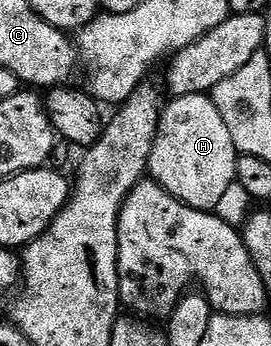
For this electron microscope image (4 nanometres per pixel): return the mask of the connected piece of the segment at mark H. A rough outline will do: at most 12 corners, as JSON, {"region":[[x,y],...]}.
{"region":[[208,93],[160,111],[148,175],[212,211],[239,153]]}

